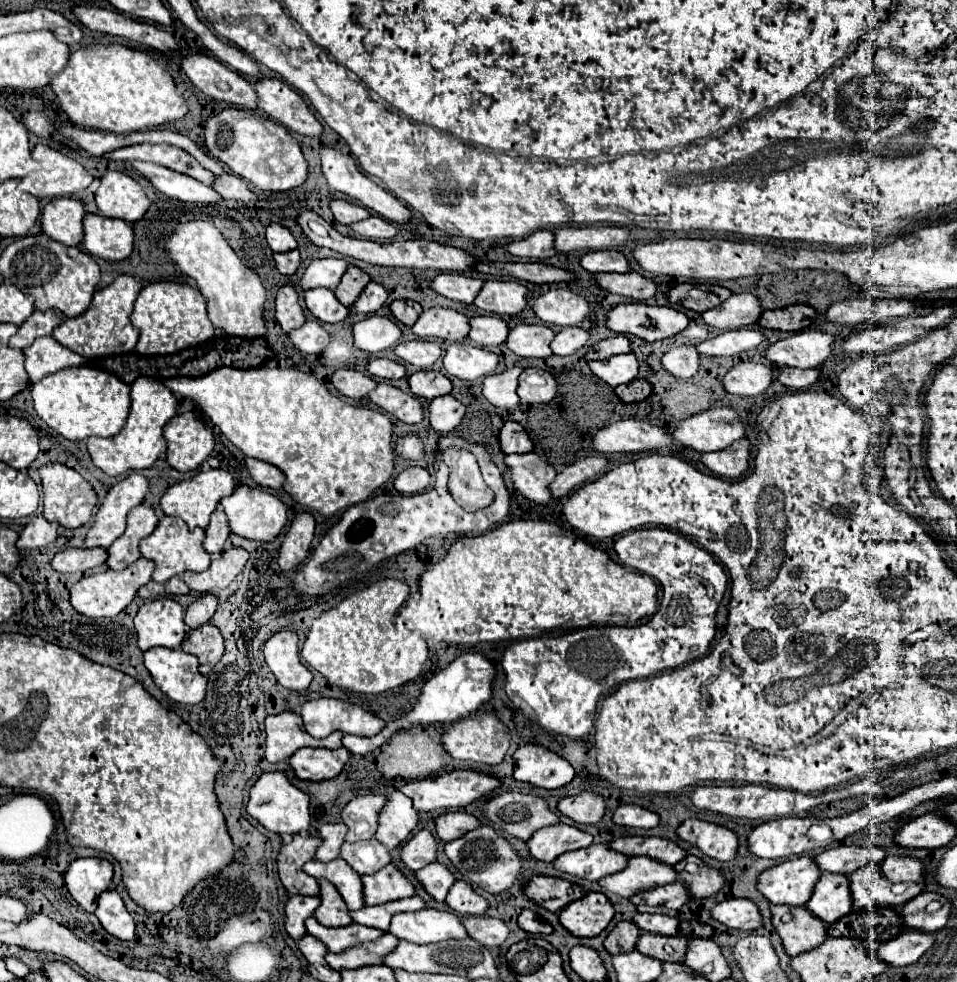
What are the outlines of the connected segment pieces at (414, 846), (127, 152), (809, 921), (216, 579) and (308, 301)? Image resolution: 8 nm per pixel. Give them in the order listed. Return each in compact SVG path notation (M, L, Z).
M429 829L417 831L411 841L401 849L401 859L411 871L419 871L425 865L437 861L437 839Z
M141 143L141 145L131 145L131 147L123 147L117 149L109 155L105 155L107 159L115 159L115 161L147 161L147 163L157 163L163 165L167 169L173 169L177 173L185 173L205 185L213 185L219 177L205 171L199 161L195 157L189 157L189 153L173 147L173 145L149 145L149 143Z
M785 905L771 907L773 925L775 925L779 937L783 939L785 951L791 957L801 955L805 951L811 951L827 939L827 925L819 917L815 917L807 907L799 905L799 907L787 907L787 909L795 911L795 917L785 923L783 921Z
M241 547L227 549L215 561L211 561L207 571L201 571L201 573L185 571L183 581L187 583L189 589L197 593L217 593L225 589L241 573L247 559L249 559L249 553L245 549Z
M325 287L305 291L305 305L307 309L325 323L339 323L349 315L349 309L339 303L335 293Z

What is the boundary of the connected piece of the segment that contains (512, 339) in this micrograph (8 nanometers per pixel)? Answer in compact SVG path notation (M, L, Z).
M517 325L509 331L507 347L519 357L549 357L553 337L547 325Z

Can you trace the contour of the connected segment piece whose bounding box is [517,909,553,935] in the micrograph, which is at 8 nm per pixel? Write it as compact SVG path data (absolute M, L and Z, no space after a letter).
M523 909L519 913L517 921L519 921L519 927L525 929L525 931L529 931L529 933L543 933L543 935L553 933L553 927L549 923L545 923L545 921L539 921L537 913L531 911L531 909Z

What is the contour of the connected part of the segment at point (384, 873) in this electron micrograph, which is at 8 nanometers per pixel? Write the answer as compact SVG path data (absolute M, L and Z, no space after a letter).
M393 863L373 875L363 875L361 879L367 905L381 905L415 895L413 883Z

